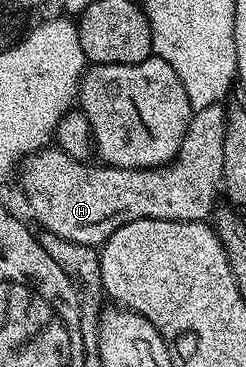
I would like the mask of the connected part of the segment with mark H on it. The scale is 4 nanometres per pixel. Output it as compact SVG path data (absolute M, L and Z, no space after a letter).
M223 103L206 106L192 113L188 129L182 138L180 152L169 164L158 168L113 168L96 162L76 160L59 146L47 146L24 158L18 177L24 183L24 196L32 216L43 231L58 234L70 242L96 248L102 246L126 222L154 218L155 220L207 221L217 207L216 195L222 192L222 150L224 149L224 127L228 124Z

